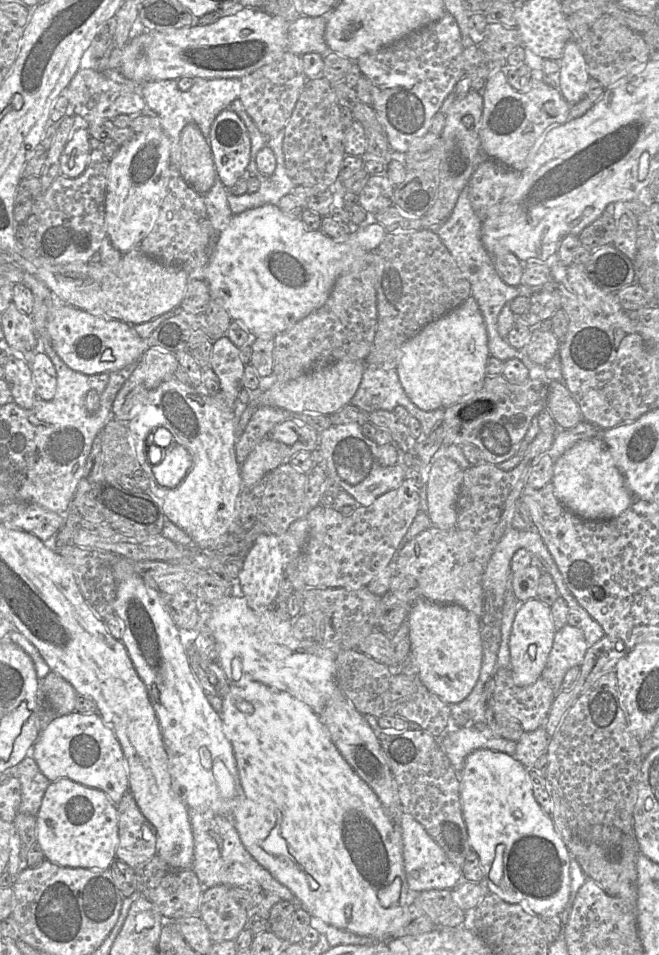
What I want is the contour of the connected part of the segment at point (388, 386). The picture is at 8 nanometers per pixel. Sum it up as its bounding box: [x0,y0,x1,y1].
[350,366,445,438]

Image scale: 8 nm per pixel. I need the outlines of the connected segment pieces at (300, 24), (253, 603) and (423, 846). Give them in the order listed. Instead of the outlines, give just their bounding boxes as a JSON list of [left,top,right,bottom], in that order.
[[287,13,329,56],[239,533,284,610],[398,813,463,893]]

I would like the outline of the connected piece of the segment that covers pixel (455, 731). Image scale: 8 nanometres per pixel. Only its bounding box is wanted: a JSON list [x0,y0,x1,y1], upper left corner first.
[438,725,517,773]

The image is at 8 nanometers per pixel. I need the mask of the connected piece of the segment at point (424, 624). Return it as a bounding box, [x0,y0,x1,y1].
[406,598,483,704]

